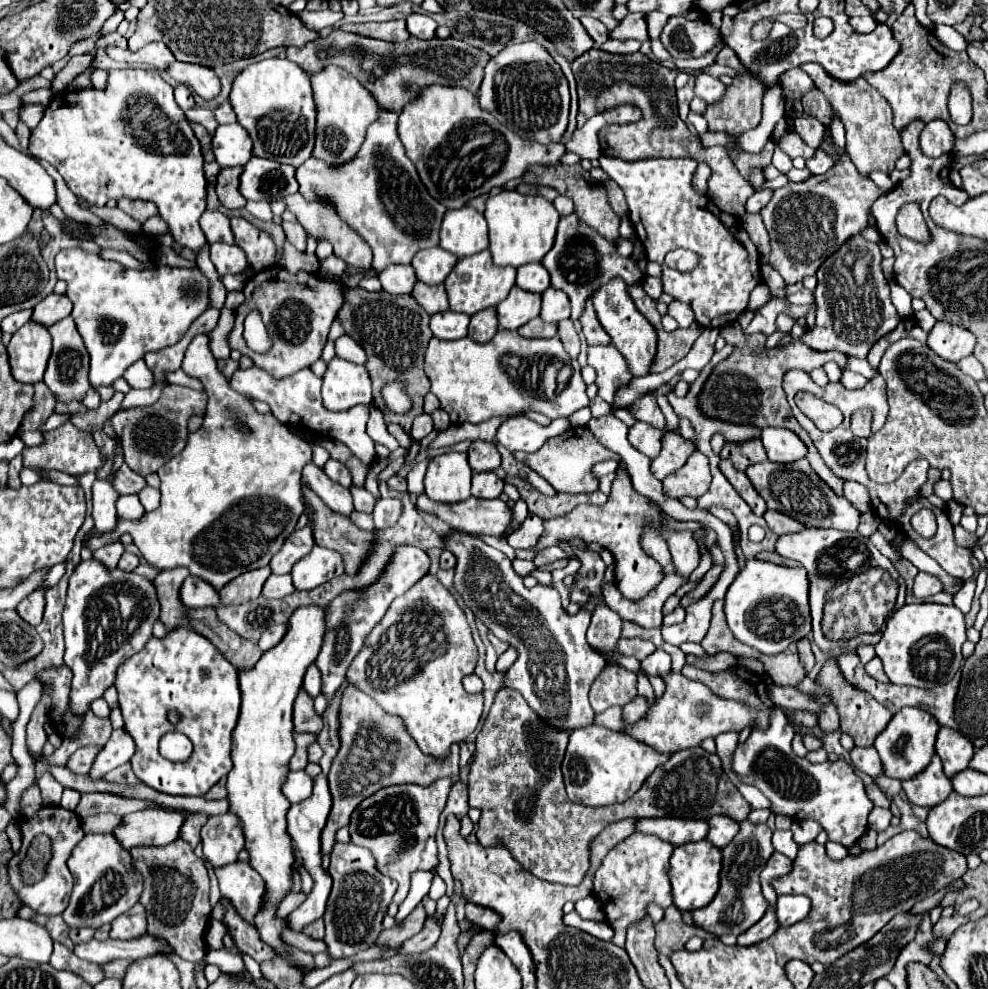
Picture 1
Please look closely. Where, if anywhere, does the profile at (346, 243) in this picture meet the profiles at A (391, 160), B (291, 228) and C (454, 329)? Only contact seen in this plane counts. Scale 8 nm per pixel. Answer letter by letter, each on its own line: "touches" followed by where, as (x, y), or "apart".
A: touches (341, 220)
B: touches (300, 224)
C: apart

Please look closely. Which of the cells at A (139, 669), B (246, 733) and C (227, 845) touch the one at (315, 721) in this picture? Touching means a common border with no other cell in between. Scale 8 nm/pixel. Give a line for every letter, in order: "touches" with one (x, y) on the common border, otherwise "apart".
A: apart
B: touches (293, 709)
C: apart

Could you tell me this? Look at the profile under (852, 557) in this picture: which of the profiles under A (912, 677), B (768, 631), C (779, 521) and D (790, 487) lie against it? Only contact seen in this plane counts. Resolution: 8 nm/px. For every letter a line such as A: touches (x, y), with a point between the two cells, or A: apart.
A: touches (880, 638)
B: touches (806, 572)
C: touches (791, 533)
D: touches (832, 528)

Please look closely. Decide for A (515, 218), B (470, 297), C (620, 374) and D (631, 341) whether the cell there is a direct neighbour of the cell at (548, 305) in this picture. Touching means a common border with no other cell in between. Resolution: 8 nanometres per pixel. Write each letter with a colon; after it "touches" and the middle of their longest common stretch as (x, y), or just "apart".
A: apart
B: apart
C: apart
D: apart

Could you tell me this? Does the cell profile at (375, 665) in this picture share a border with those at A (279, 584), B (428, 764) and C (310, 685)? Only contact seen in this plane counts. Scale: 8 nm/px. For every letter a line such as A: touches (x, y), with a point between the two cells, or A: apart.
A: apart
B: touches (404, 725)
C: apart

